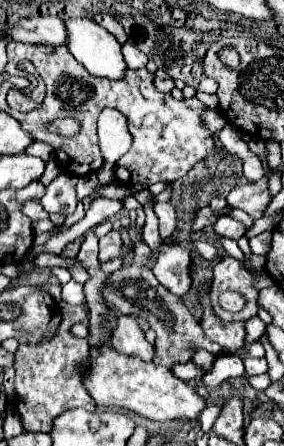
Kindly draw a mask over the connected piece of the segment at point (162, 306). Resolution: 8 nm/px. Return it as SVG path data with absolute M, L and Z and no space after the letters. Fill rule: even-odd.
M145 242L137 244L133 262L107 276L107 282L103 286L103 298L109 304L113 304L119 312L127 312L127 314L145 318L149 322L149 326L157 332L155 358L153 358L153 364L157 364L157 366L171 368L173 364L189 362L189 358L191 358L189 346L199 346L199 348L209 350L211 354L219 354L221 346L205 340L201 326L195 322L195 318L191 316L187 306L181 302L181 298L171 296L171 292L167 292L167 288L157 282L157 278L153 276L151 268L149 268L149 258L151 258L149 246Z

